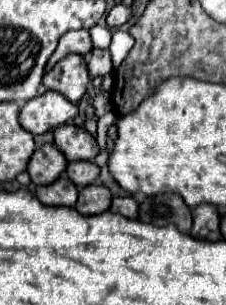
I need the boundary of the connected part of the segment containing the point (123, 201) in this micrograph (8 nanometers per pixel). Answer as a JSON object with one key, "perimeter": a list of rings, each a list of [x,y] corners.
{"perimeter":[[[124,196],[124,198],[114,198],[110,204],[110,212],[114,214],[122,214],[126,218],[136,218],[138,216],[138,204],[132,196]]]}

